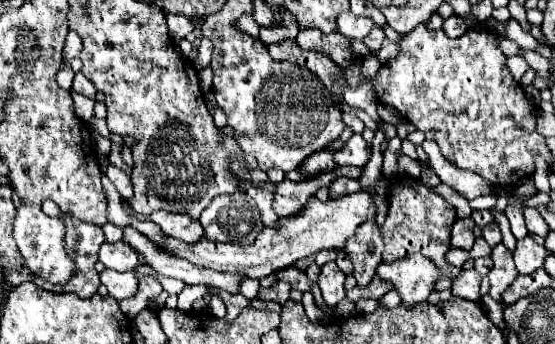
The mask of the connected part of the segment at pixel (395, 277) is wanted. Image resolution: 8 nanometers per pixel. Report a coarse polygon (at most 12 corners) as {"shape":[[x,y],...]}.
{"shape":[[411,254],[379,264],[411,308],[429,298],[441,278],[435,262]]}

